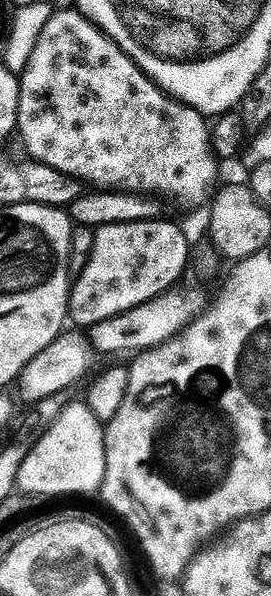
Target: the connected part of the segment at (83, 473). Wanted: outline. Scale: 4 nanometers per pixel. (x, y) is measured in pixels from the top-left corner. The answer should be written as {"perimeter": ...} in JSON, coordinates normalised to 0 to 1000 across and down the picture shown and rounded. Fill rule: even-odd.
{"perimeter":[[[314,674],[262,678],[229,686],[218,700],[170,713],[173,727],[148,738],[133,737],[114,747],[114,758],[77,775],[70,784],[74,827],[162,836],[162,832],[321,832],[332,826],[362,827],[380,815],[387,802],[387,768],[395,750],[387,748],[387,718],[365,703],[328,688]]]}

